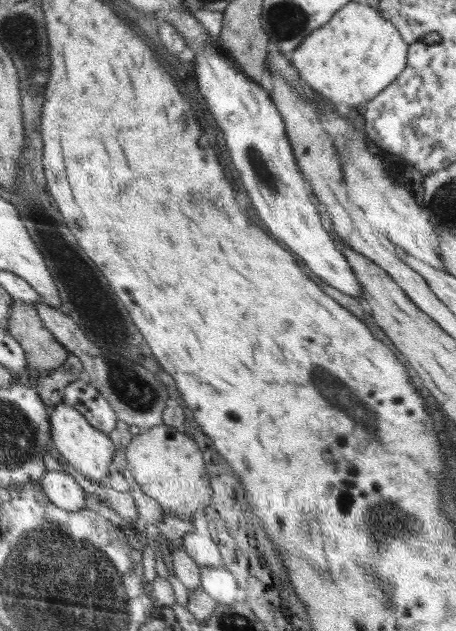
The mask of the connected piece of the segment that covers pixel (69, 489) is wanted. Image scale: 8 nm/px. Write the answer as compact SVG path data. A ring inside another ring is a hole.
M50 471L42 477L40 484L46 497L52 504L68 512L76 512L85 508L85 492L64 471Z

